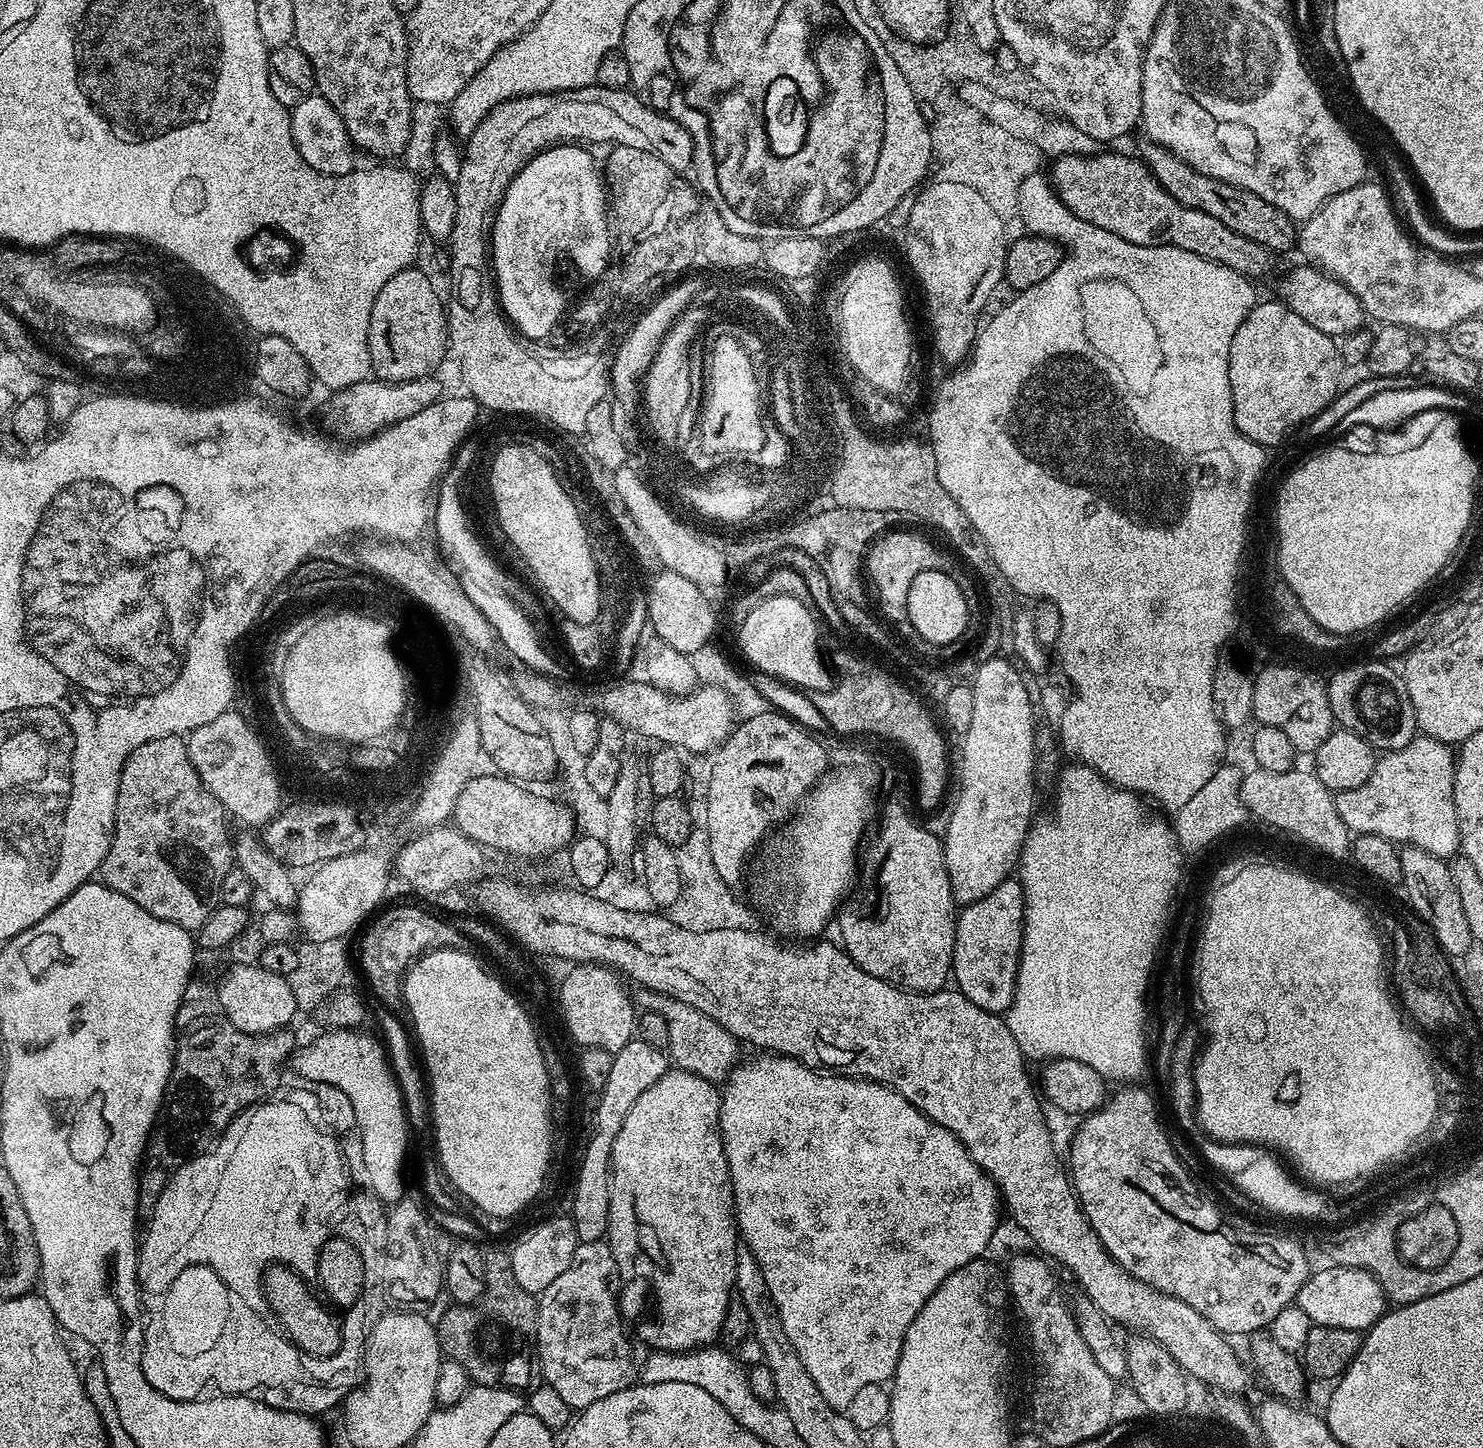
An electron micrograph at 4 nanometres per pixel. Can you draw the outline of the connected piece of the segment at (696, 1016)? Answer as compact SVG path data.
M637 987L635 991L634 1003L640 1012L662 1014L662 1018L666 1018L670 1026L666 1052L675 1067L690 1070L690 1074L698 1074L713 1082L727 1081L732 1069L741 1059L741 1045L736 1037L731 1036L721 1024L714 1022L714 1018L702 1014L702 1010L694 1010L694 1006L686 1006L686 1002L678 1002L649 988Z

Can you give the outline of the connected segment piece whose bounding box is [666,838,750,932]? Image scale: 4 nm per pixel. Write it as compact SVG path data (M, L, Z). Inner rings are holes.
M689 838L676 849L678 870L684 879L684 888L676 903L667 909L666 915L678 926L686 930L701 932L702 930L738 930L749 927L749 914L736 901L733 889L718 874L717 867L710 856L710 846L707 842Z

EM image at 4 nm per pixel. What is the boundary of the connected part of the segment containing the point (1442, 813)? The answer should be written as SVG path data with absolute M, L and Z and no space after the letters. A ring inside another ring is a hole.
M1420 734L1402 750L1385 752L1377 759L1374 770L1362 786L1354 790L1335 793L1338 818L1346 822L1349 832L1378 834L1378 838L1391 840L1397 846L1421 848L1435 856L1452 858L1460 852L1458 814L1454 810L1454 774L1456 756L1447 744Z

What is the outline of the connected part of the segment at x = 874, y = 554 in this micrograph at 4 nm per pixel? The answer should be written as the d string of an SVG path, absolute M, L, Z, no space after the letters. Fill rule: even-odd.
M888 530L872 541L866 553L866 580L876 591L876 600L880 603L880 612L892 624L904 624L908 618L906 598L910 598L910 582L918 578L926 570L938 570L950 574L954 582L964 592L969 602L981 599L982 592L976 589L977 581L973 573L955 555L943 552L936 544L931 544L924 536L916 532L900 532L902 530ZM872 583L872 586L871 586ZM976 583L976 584L975 584Z

